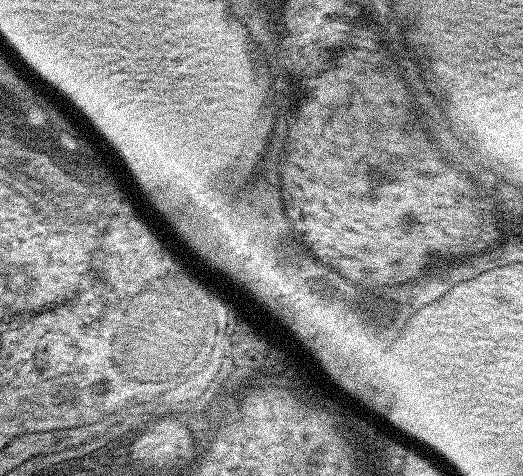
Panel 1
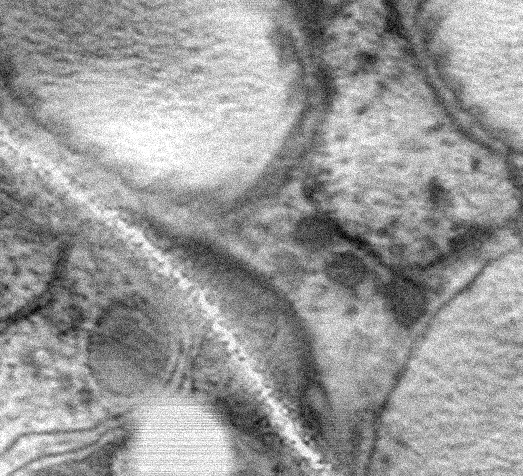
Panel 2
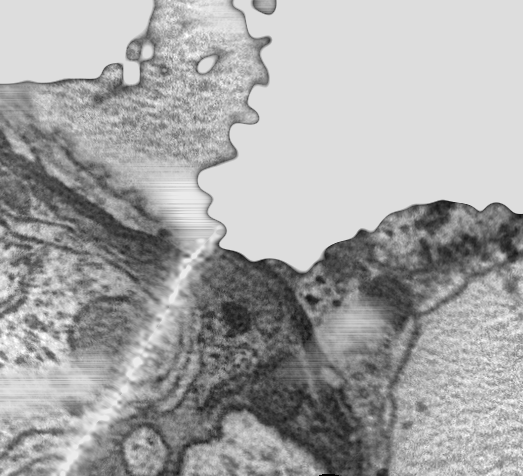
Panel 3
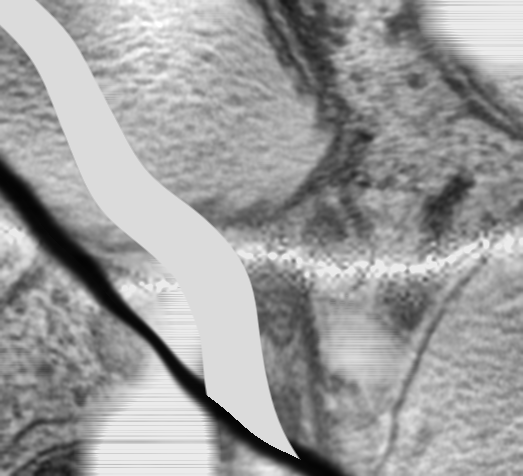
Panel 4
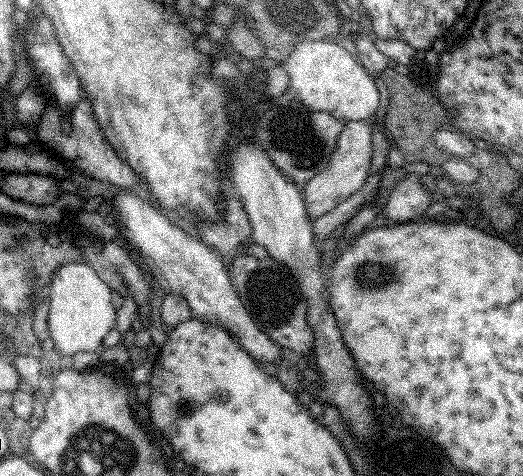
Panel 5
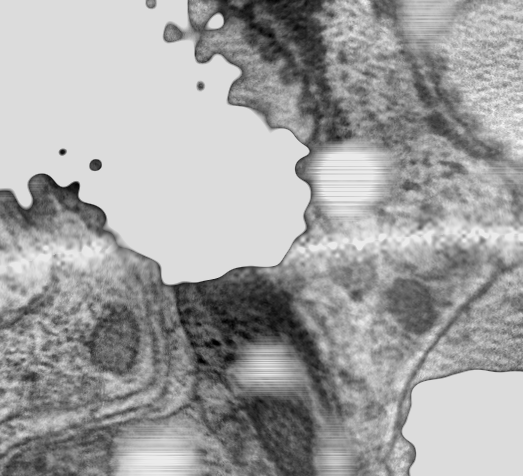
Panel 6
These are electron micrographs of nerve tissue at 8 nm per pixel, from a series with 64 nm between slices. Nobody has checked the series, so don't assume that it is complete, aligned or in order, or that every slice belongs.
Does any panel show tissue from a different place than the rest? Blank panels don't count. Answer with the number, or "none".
5

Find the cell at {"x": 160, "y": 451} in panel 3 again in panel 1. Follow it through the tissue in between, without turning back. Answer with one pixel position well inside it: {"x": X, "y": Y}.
{"x": 166, "y": 444}

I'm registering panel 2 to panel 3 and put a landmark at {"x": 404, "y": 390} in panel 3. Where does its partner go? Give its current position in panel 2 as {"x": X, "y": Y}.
{"x": 388, "y": 418}

